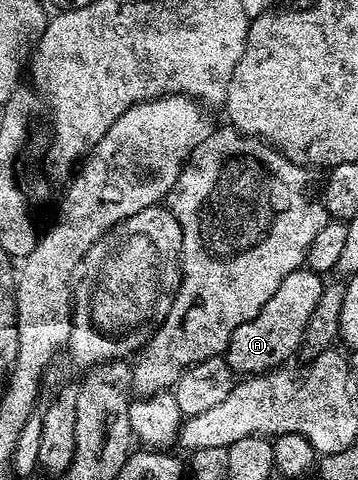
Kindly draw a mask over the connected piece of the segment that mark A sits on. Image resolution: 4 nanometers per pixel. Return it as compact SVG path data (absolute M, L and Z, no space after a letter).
M309 267L296 268L287 278L283 278L283 286L271 294L267 306L259 310L251 322L243 322L239 330L231 338L227 349L227 359L234 373L242 377L261 376L264 372L272 372L284 365L285 360L301 347L301 339L305 336L307 324L311 322L311 314L319 303L325 284L320 272L312 272Z

